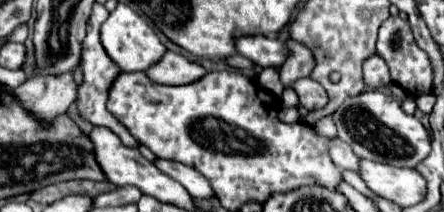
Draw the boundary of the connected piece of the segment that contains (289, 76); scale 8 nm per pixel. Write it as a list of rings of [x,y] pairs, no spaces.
[[[288,39],[286,47],[290,51],[290,55],[286,57],[286,61],[280,67],[280,81],[290,87],[296,79],[300,77],[308,77],[310,69],[314,67],[314,57],[310,53],[310,49],[306,49],[304,45]]]

